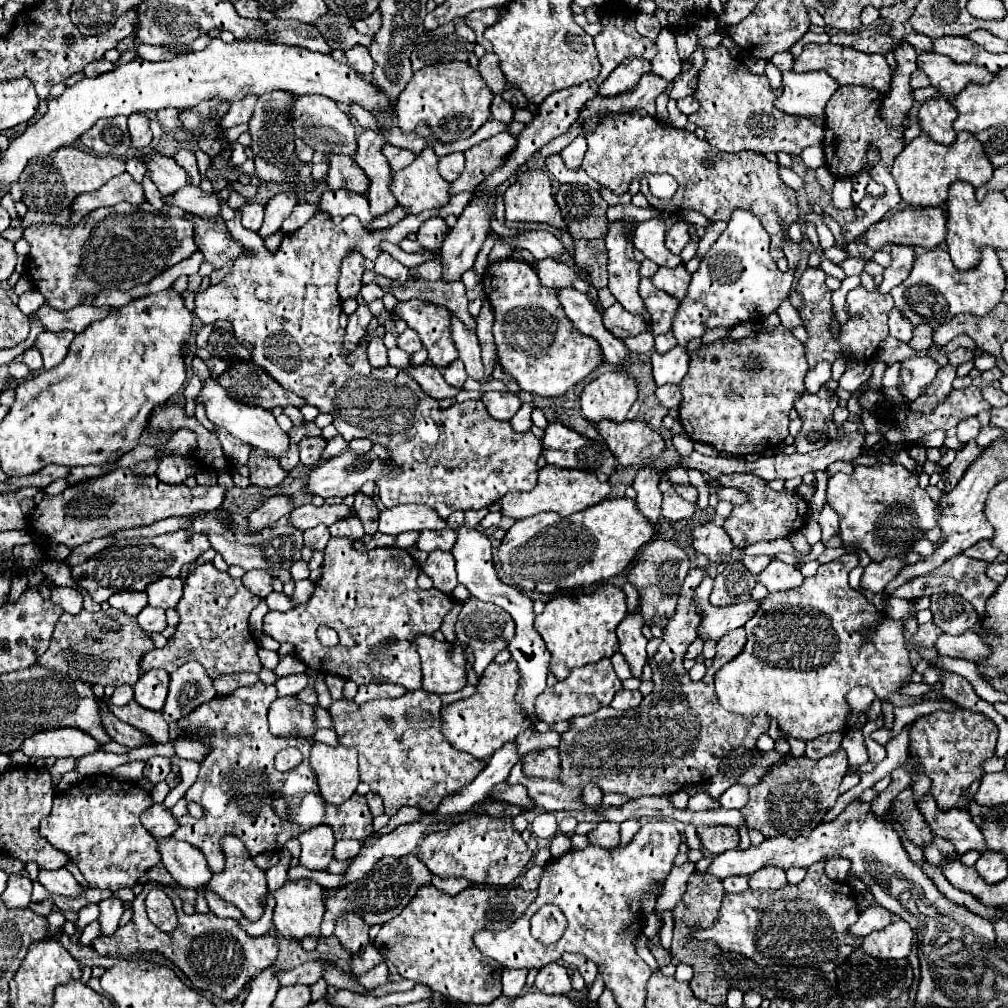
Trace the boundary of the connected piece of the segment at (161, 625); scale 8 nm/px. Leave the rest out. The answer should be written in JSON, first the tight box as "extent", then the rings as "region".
{"extent":[136,605,166,631],"region":[[[146,605],[138,615],[136,615],[136,621],[138,625],[144,629],[144,631],[164,631],[166,629],[166,615],[164,615],[164,609],[156,609],[152,605]]]}

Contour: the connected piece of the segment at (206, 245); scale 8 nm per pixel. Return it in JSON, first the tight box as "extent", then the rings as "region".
{"extent":[188,215,244,269],"region":[[[188,215],[196,225],[196,245],[208,263],[216,269],[224,267],[228,261],[234,261],[244,249],[238,241],[228,241],[228,229],[224,221],[206,221],[196,215]]]}

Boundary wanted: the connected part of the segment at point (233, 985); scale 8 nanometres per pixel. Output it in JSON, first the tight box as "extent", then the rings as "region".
{"extent":[92,881,278,999],"region":[[[148,881],[142,889],[142,893],[136,895],[132,909],[134,909],[134,917],[128,925],[118,927],[116,933],[112,937],[96,937],[92,941],[92,947],[102,953],[102,955],[134,955],[136,951],[160,951],[164,953],[168,959],[174,961],[176,967],[180,967],[188,979],[192,981],[192,985],[196,989],[208,989],[212,991],[216,997],[220,999],[234,999],[242,987],[260,973],[260,969],[268,967],[270,961],[276,959],[278,953],[278,945],[276,945],[276,931],[270,929],[268,933],[264,933],[262,937],[250,937],[246,935],[244,929],[238,927],[238,923],[234,919],[220,919],[214,913],[208,915],[184,915],[182,913],[182,903],[180,897],[168,889],[168,897],[172,899],[176,913],[178,913],[178,927],[171,933],[160,931],[146,915],[146,907],[144,907],[144,899],[148,895],[150,889],[154,887],[162,887],[156,881]]]}

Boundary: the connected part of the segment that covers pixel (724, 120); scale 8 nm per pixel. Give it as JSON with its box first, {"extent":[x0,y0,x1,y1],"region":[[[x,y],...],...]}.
{"extent":[688,45,824,155],"region":[[[719,45],[716,48],[701,47],[704,54],[704,65],[698,71],[698,87],[696,87],[696,99],[700,101],[700,109],[688,117],[688,121],[696,123],[706,131],[706,141],[728,153],[738,153],[744,149],[752,149],[756,153],[790,153],[790,155],[800,155],[802,149],[812,147],[812,145],[822,145],[824,143],[824,127],[814,125],[810,119],[804,117],[790,117],[774,107],[774,101],[780,97],[782,89],[772,89],[768,83],[766,75],[752,75],[744,63],[738,59],[732,59],[726,47]]]}

